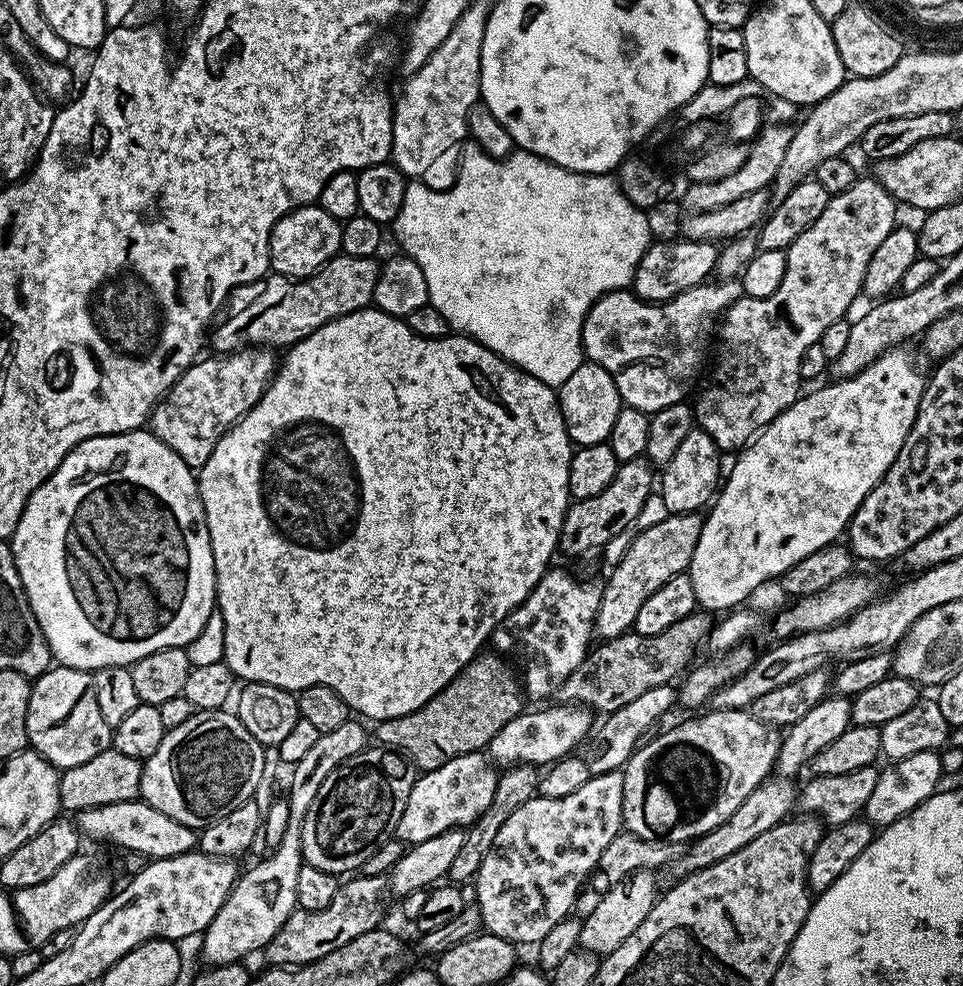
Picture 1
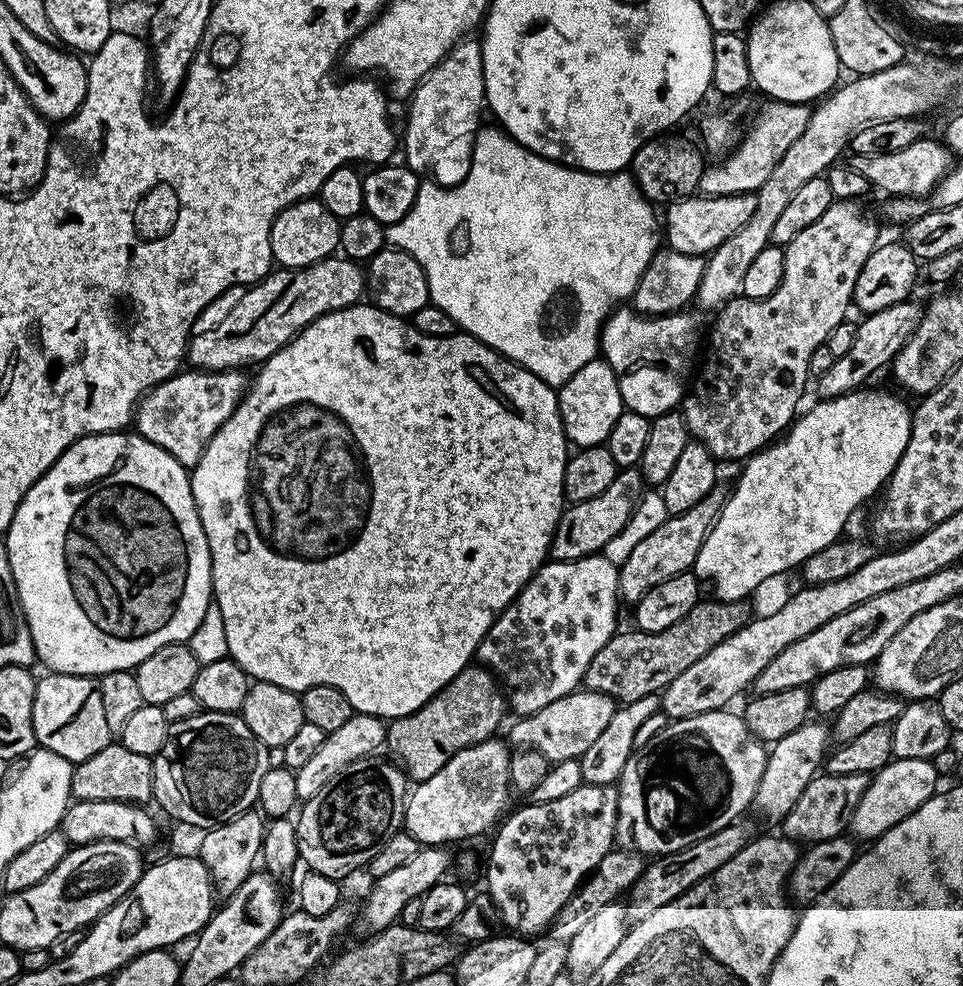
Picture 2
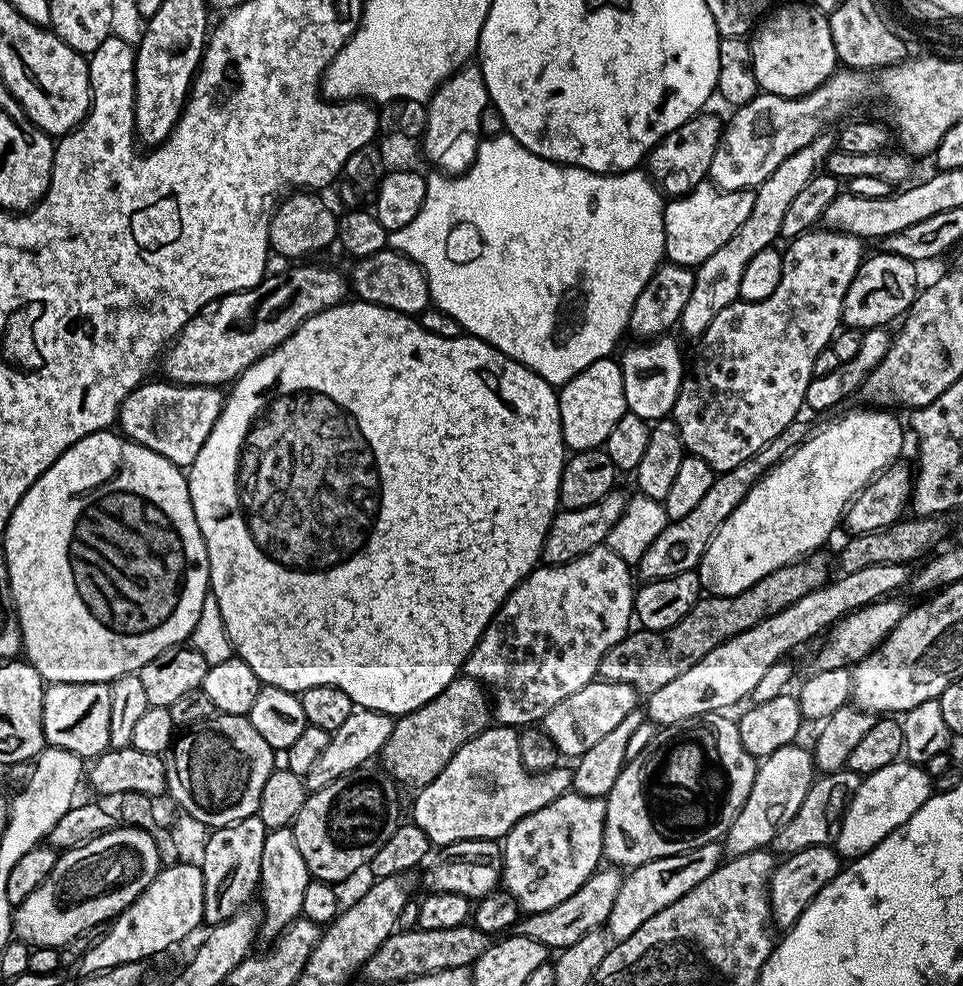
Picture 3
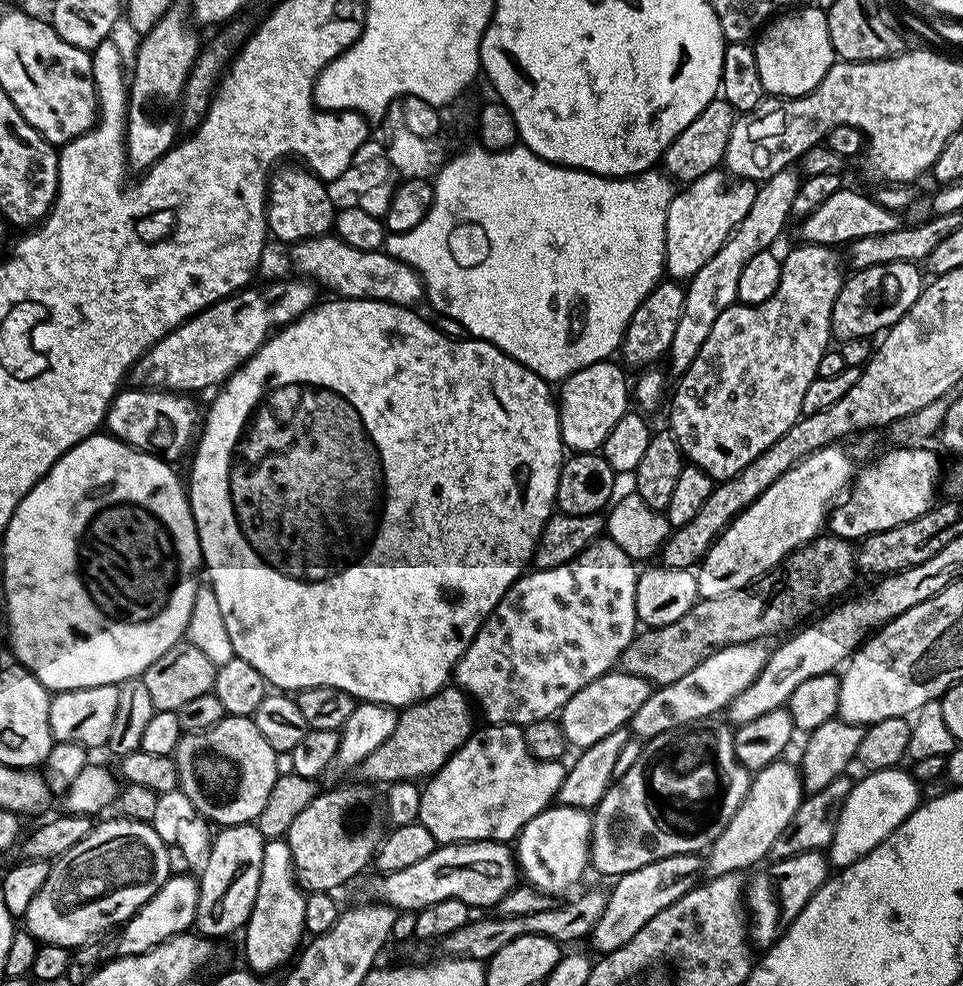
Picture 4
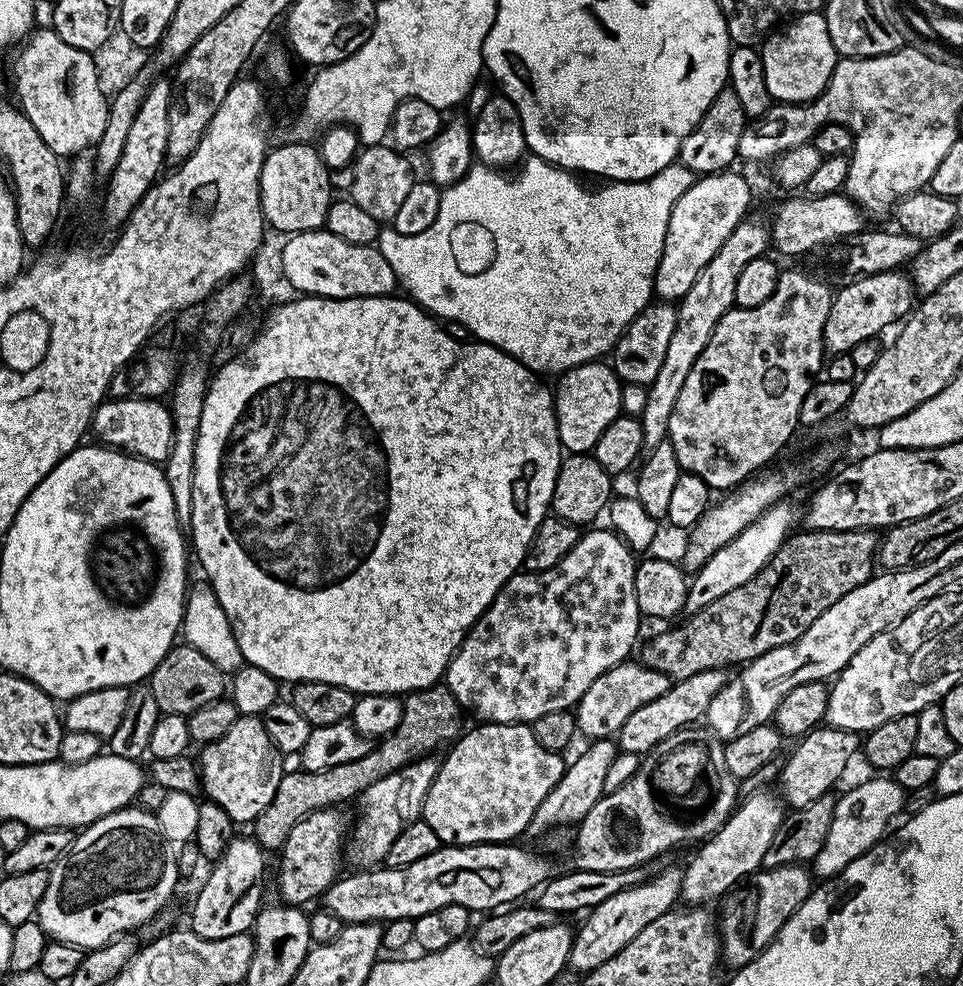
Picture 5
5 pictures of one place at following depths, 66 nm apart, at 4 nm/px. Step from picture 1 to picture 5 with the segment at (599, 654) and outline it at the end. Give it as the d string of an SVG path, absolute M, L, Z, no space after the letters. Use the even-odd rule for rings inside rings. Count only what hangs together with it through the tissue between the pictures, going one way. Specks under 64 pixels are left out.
M803 531L789 535L781 548L772 555L767 566L758 570L758 574L754 574L750 582L722 594L722 598L710 602L710 606L706 606L701 612L691 613L687 617L688 624L668 628L665 632L650 637L645 642L644 649L642 649L643 644L639 649L639 652L641 651L640 656L638 652L639 663L650 670L658 670L666 674L673 682L690 678L702 670L727 669L728 664L743 666L749 660L758 658L778 646L786 646L802 638L802 634L806 634L806 630L810 630L810 626L814 626L814 622L818 622L818 618L823 612L830 610L830 606L834 606L838 598L850 594L850 590L862 586L862 582L866 582L873 576L874 557L878 552L878 536L875 531Z

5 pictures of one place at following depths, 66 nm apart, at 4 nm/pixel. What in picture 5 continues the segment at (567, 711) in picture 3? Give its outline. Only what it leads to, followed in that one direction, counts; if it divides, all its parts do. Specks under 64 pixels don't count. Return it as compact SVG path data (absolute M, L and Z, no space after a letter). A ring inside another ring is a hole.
M625 662L615 664L606 673L599 675L594 680L593 685L586 690L579 703L575 708L577 731L582 735L588 736L587 739L607 739L612 738L619 733L622 722L626 722L626 718L630 718L630 714L634 714L634 710L646 706L646 702L654 702L654 698L666 694L666 690L673 685L673 680L666 674L662 674L658 670L650 670L644 664L639 662Z

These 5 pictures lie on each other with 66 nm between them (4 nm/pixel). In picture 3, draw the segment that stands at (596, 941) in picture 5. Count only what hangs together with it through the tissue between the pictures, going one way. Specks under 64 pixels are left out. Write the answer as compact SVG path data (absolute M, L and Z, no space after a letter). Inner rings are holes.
M719 843L698 846L694 850L686 850L682 854L670 854L666 858L658 858L654 862L646 862L642 866L631 869L622 882L622 890L618 890L618 898L614 902L614 910L610 910L610 918L606 932L613 941L619 942L630 938L642 922L654 918L658 910L666 910L682 894L690 894L698 882L710 878L714 870L725 859L726 853Z

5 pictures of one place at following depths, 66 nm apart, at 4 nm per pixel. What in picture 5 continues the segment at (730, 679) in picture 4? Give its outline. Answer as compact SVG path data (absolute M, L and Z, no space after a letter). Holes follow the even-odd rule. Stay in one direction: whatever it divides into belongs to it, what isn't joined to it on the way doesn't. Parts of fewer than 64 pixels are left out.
M722 668L702 670L685 680L678 680L666 690L666 694L654 698L654 702L646 702L646 706L634 710L626 722L622 722L618 733L618 748L620 752L648 752L658 742L670 738L682 728L695 725L699 718L707 717L710 702L714 702L714 694L722 690L726 682L726 672Z

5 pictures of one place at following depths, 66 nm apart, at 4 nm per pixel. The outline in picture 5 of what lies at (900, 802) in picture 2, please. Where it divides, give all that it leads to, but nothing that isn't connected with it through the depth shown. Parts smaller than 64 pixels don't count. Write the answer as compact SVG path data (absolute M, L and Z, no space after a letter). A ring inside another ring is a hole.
M887 775L877 776L880 776L877 780L864 780L861 784L854 785L844 797L841 795L837 799L834 822L830 822L830 834L826 834L826 842L822 850L818 850L814 861L814 872L817 877L831 878L846 870L846 866L850 866L854 858L858 858L863 852L870 851L875 844L885 839L889 831L888 823L899 812L901 814L905 811L904 788L895 778L888 777L887 780L884 777Z

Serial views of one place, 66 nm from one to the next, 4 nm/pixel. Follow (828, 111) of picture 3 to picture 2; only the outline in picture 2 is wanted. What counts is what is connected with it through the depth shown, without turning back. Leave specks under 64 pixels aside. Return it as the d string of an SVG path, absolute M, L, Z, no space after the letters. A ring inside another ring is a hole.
M769 101L760 117L749 126L748 132L739 139L737 146L723 160L711 163L699 179L697 191L705 196L726 196L734 193L755 192L770 178L771 171L782 160L790 146L806 130L813 111L807 104Z

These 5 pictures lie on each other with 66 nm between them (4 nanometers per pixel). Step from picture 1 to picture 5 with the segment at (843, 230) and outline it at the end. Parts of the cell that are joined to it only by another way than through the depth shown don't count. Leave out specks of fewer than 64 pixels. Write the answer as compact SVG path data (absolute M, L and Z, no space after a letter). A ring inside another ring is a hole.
M781 271L774 294L770 294L770 298L766 298L766 302L762 302L762 306L754 306L753 308L734 306L721 318L718 326L714 326L714 334L710 338L710 342L706 342L706 350L702 350L702 354L698 354L698 362L694 362L694 367L690 370L690 375L686 377L686 382L682 382L678 402L674 402L674 410L670 414L670 426L666 439L674 446L674 454L678 454L678 462L683 471L702 478L702 482L706 482L708 487L713 490L719 490L719 488L732 490L745 483L749 478L755 477L761 470L767 469L773 463L771 460L787 446L788 439L795 434L796 428L798 429L800 424L802 398L806 398L806 394L812 389L814 381L821 375L826 364L824 327L826 326L826 318L830 314L834 292L827 283L825 284L808 272Z

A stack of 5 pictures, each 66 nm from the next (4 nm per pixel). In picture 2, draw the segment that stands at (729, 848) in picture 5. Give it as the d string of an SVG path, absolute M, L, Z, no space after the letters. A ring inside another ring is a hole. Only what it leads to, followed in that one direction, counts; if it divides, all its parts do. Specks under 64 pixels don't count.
M809 722L798 726L794 734L786 734L786 738L771 745L768 748L762 778L758 782L754 801L755 811L760 811L768 820L783 821L784 816L790 814L790 806L798 802L802 790L806 790L808 783L816 777L818 769L825 763L826 753L829 751L828 740L830 741L830 728L827 723Z

